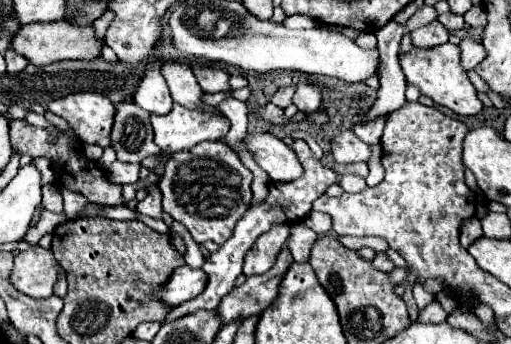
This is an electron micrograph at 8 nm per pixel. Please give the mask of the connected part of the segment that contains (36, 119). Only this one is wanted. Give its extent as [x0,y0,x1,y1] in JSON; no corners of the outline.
[24,109,56,137]

